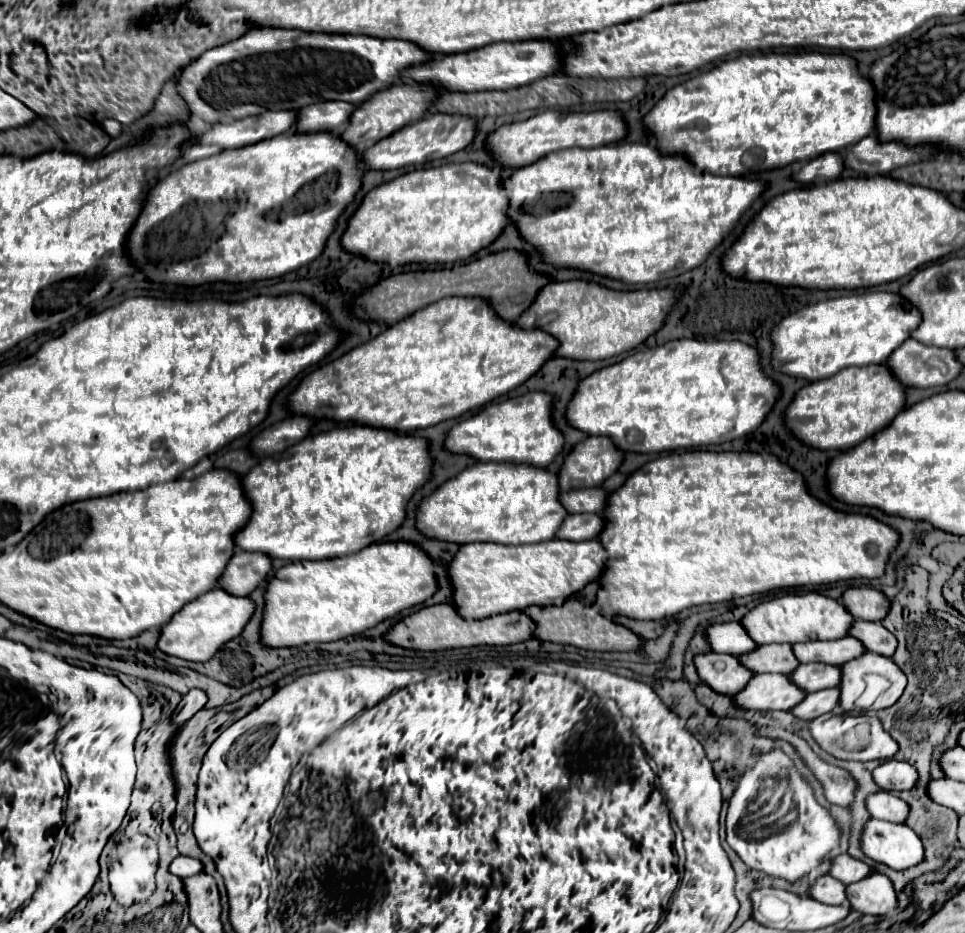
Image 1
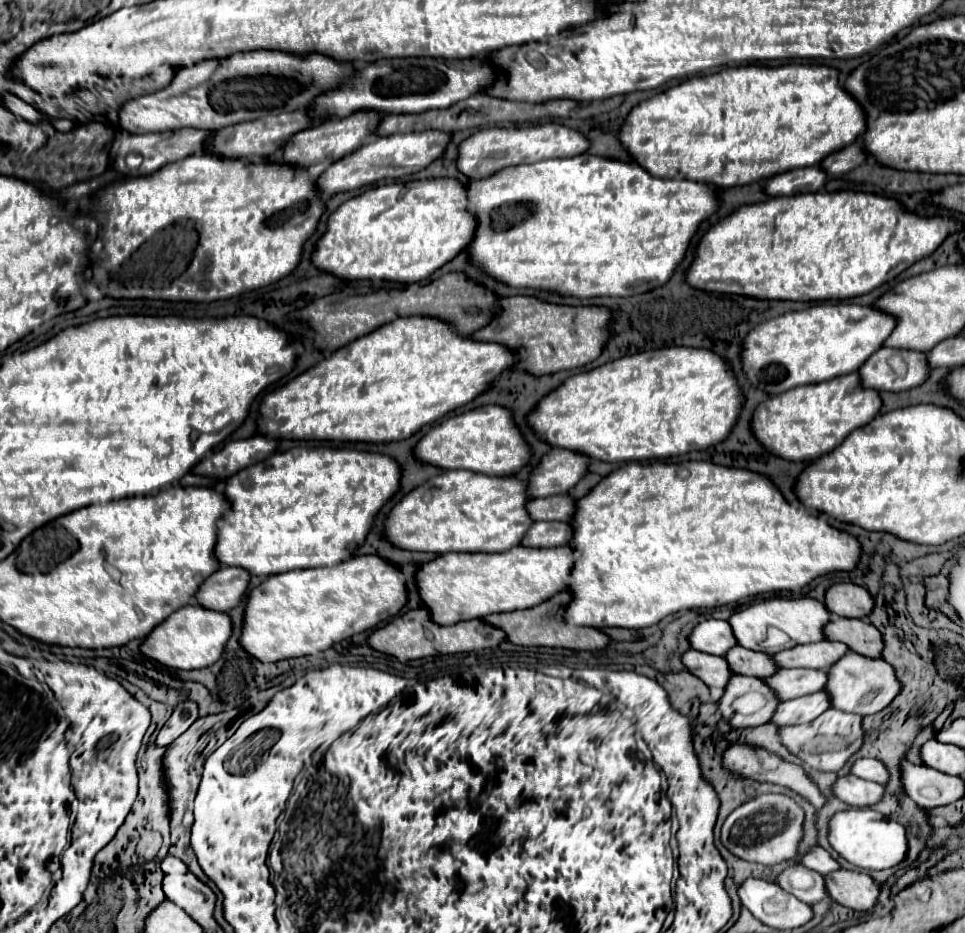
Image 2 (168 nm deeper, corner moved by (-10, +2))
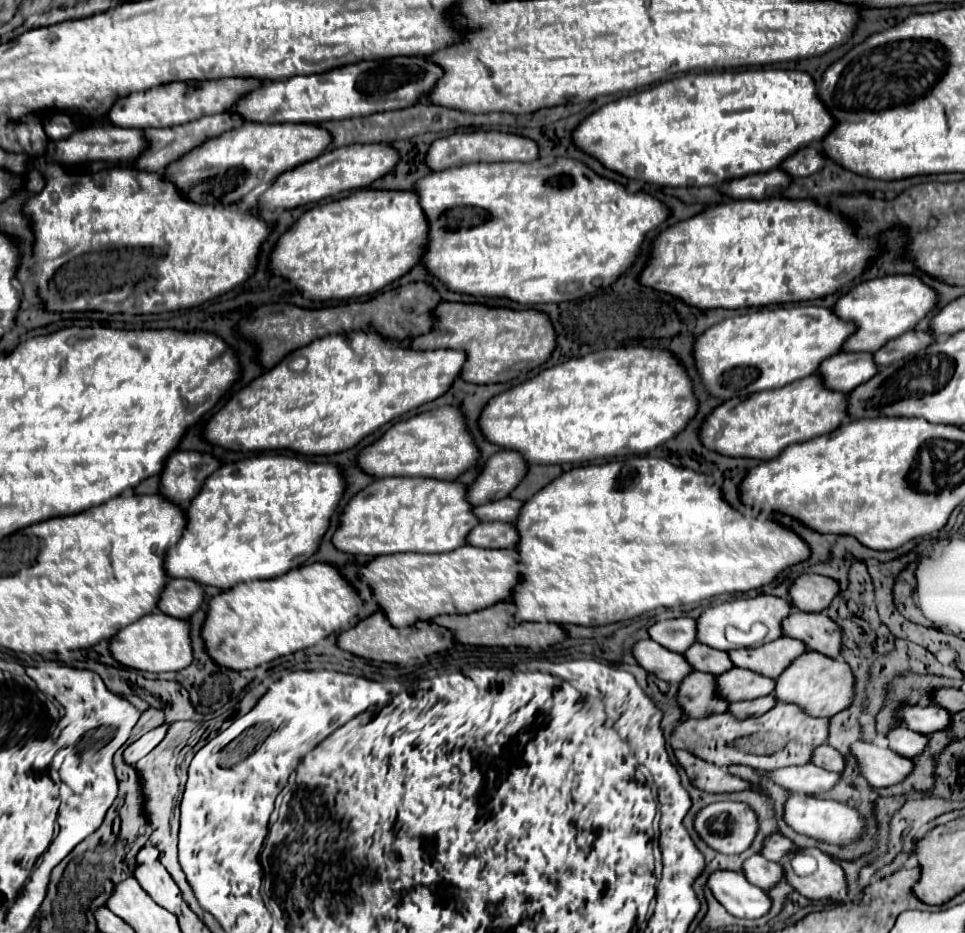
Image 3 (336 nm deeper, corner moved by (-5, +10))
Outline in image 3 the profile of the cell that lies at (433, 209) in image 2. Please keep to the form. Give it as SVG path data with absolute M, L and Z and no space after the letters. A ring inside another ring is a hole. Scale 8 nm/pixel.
M363 188L347 198L319 204L305 212L277 242L269 268L273 274L289 278L297 290L311 298L351 298L377 292L387 284L405 276L421 262L429 246L429 224L425 228L425 214L415 190L373 190Z

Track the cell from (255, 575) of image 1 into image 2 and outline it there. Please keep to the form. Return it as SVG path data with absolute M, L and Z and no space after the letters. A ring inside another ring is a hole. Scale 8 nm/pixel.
M220 568L200 584L194 598L202 608L228 612L244 598L248 580L248 574L244 574L242 570Z

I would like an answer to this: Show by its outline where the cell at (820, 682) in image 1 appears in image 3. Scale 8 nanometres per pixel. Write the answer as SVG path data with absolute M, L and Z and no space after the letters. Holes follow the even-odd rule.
M731 668L729 672L717 676L717 688L729 702L755 700L775 690L775 678L763 678L763 674L751 674L751 670Z

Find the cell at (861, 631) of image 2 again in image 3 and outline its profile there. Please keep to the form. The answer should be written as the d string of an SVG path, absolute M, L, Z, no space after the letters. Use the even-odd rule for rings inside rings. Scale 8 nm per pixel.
M793 610L791 616L783 620L783 634L803 640L811 650L825 656L841 658L843 628L821 612Z

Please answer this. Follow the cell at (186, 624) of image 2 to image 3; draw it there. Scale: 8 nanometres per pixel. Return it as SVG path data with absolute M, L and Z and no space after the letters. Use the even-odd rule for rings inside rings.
M153 612L131 626L123 628L113 640L111 640L111 654L125 666L143 670L143 672L179 672L187 668L193 660L193 648L191 648L191 620L185 618L171 618L163 612Z

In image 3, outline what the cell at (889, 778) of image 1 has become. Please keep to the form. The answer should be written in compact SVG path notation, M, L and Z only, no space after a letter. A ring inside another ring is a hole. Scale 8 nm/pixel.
M823 744L815 750L813 754L813 764L815 766L821 766L825 770L833 770L833 772L843 772L843 766L845 766L845 758L843 754L837 754L835 748L831 748L829 744Z

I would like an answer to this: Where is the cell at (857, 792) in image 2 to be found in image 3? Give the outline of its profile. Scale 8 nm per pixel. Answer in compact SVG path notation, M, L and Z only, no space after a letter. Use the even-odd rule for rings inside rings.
M805 764L805 766L791 766L791 768L773 770L773 772L767 772L767 776L771 776L777 784L785 786L787 790L791 790L795 794L817 796L817 794L831 790L831 786L835 786L835 782L839 782L839 778L843 774L841 772L831 774L815 764Z

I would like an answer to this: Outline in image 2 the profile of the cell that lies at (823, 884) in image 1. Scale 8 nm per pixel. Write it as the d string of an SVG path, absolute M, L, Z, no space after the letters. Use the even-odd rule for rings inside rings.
M788 866L776 876L776 884L786 890L788 894L796 896L802 902L814 904L818 900L828 898L828 892L824 890L824 878L816 874L814 870L808 870L804 866Z

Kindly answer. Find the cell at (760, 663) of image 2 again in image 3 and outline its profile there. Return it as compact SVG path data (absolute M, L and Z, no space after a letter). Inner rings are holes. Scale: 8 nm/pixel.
M695 644L685 652L685 658L689 658L689 662L693 662L693 666L697 666L699 672L711 672L711 674L723 674L727 670L731 670L731 658L727 658L727 652L723 650L715 650L709 646L701 646Z

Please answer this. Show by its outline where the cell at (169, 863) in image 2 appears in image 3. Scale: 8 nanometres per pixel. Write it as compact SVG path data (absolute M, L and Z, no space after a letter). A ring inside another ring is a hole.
M151 844L143 846L143 848L139 850L139 854L137 854L137 862L139 862L139 864L143 864L143 862L153 862L153 860L157 860L157 858L159 858L159 850L155 850L155 846L151 846Z

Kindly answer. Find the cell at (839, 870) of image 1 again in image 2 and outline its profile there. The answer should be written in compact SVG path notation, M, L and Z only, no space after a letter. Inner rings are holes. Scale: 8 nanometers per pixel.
M814 846L810 852L806 852L806 854L800 858L798 864L806 866L806 868L810 868L810 870L816 870L816 872L820 872L820 874L830 874L832 870L838 870L838 868L840 868L840 864L838 864L824 848L820 848L820 846Z

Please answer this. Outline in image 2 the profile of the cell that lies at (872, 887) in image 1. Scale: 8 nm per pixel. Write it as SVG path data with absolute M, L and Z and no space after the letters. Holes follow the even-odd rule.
M834 870L824 876L824 884L830 900L852 910L870 910L878 898L878 884L862 872Z

